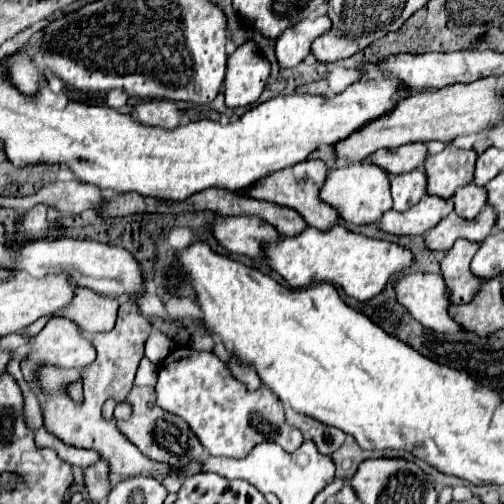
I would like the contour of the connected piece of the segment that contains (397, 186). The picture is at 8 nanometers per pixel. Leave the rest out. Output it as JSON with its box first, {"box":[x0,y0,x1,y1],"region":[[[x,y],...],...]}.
{"box":[390,168,426,212],"region":[[[420,168],[398,174],[390,178],[390,192],[394,200],[394,208],[398,212],[406,212],[426,194],[426,176]]]}

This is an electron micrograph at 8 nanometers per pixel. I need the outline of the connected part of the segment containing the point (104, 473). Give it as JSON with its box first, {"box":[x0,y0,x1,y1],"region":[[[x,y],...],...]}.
{"box":[84,462,110,502],"region":[[[96,462],[84,468],[84,484],[88,488],[88,496],[92,502],[100,502],[110,494],[110,472],[106,462]]]}

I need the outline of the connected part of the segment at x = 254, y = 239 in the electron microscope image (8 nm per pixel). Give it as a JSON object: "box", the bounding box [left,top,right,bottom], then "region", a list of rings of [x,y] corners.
{"box":[212,216,282,258],"region":[[[218,216],[212,222],[212,236],[228,252],[252,258],[262,254],[262,242],[276,242],[282,238],[276,228],[256,216]]]}

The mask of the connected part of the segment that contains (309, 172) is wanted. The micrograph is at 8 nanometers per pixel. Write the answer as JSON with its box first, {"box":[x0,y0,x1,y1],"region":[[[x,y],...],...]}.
{"box":[246,160,338,230],"region":[[[304,160],[296,166],[284,168],[276,174],[268,174],[262,180],[254,182],[254,186],[246,192],[246,196],[256,198],[256,200],[268,200],[268,202],[292,208],[304,218],[304,222],[308,226],[316,226],[318,230],[328,230],[330,226],[334,226],[338,222],[338,214],[336,214],[336,210],[332,210],[332,206],[326,206],[318,198],[318,192],[320,192],[320,186],[324,184],[324,180],[326,180],[324,162],[322,160]]]}

